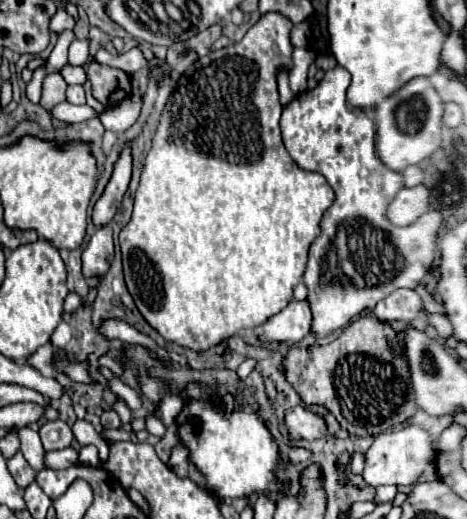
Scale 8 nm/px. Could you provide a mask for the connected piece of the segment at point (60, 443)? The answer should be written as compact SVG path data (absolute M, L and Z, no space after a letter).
M61 419L47 421L47 423L39 429L39 435L41 435L41 441L43 441L45 451L65 449L65 447L69 447L71 441L73 441L73 431L71 431L71 427L69 427L65 421L61 421Z

